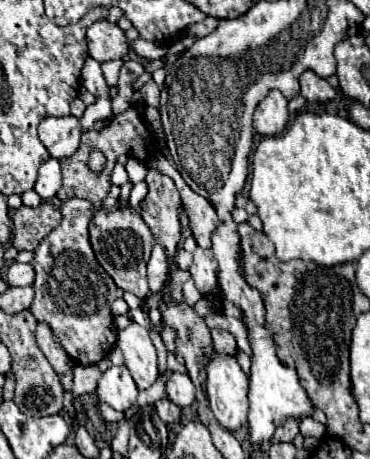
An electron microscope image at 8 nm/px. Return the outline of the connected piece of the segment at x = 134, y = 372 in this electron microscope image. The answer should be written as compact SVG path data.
M130 323L126 329L118 331L118 343L124 353L124 365L128 367L132 379L136 381L138 391L148 389L158 377L158 363L156 363L156 349L144 329L138 323Z

